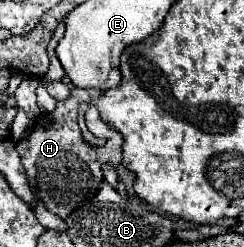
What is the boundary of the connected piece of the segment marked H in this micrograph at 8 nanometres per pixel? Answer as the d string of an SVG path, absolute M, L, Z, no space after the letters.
M74 88L70 98L56 104L54 112L40 116L32 126L32 134L16 146L34 194L44 202L44 206L52 214L60 216L62 220L98 192L104 180L102 166L110 164L116 170L116 166L122 160L122 138L110 138L110 144L102 148L90 148L88 144L82 142L76 110L80 102L98 98L100 94L102 90L98 88L88 88L88 90Z

